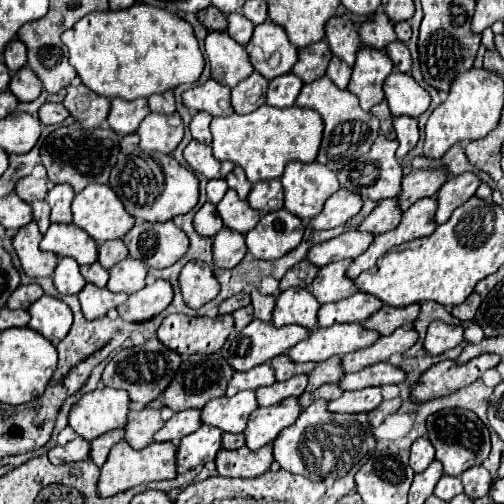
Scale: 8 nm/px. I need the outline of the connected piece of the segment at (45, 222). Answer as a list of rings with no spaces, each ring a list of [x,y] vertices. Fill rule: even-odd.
[[[34,201],[32,209],[34,209],[34,221],[38,223],[40,233],[44,235],[50,227],[50,207],[48,207],[46,201]]]

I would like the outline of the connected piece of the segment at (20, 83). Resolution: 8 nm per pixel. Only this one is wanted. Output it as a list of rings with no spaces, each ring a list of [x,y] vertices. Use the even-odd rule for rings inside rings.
[[[24,65],[20,71],[12,73],[10,91],[16,95],[18,101],[34,101],[42,93],[42,83],[32,73],[32,69],[28,69],[28,65]]]

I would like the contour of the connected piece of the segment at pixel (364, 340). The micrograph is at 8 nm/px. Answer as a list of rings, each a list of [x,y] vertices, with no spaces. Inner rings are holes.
[[[342,323],[332,327],[318,327],[308,339],[300,341],[296,347],[288,351],[290,359],[296,363],[306,361],[326,361],[332,355],[346,355],[364,347],[370,347],[380,339],[380,333],[372,329],[364,329],[362,323]]]

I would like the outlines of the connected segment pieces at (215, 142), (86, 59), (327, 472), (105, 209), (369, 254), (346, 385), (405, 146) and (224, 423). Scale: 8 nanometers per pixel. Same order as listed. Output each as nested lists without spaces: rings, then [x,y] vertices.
[[[262,105],[250,115],[232,113],[228,117],[214,117],[212,125],[212,151],[218,161],[232,161],[240,165],[250,183],[280,179],[286,163],[302,161],[312,163],[316,159],[322,139],[322,117],[312,109],[288,107],[278,109]]]
[[[132,5],[122,11],[94,11],[82,17],[72,29],[64,31],[62,41],[70,51],[70,63],[78,71],[82,83],[108,99],[138,99],[174,89],[182,83],[194,83],[204,69],[204,57],[200,53],[192,25],[160,7]]]
[[[316,399],[294,425],[280,431],[274,439],[274,459],[290,473],[310,481],[324,481],[326,477],[344,477],[374,447],[376,437],[368,423],[368,413],[332,413],[328,411],[326,399]]]
[[[100,183],[88,185],[74,197],[72,215],[72,223],[84,229],[98,243],[122,239],[136,223],[116,193],[112,193],[110,185]]]
[[[426,197],[416,201],[416,205],[412,205],[400,225],[394,231],[388,233],[380,233],[376,235],[376,239],[372,241],[372,245],[352,261],[352,265],[348,267],[348,277],[356,279],[362,271],[370,269],[376,265],[376,261],[388,253],[392,247],[398,247],[406,241],[412,241],[416,237],[426,237],[436,229],[436,221],[434,221],[434,213],[436,213],[436,199],[434,197]]]
[[[376,363],[372,367],[366,367],[356,373],[346,373],[340,381],[340,387],[344,391],[354,391],[354,389],[364,389],[372,385],[390,385],[390,383],[402,383],[406,379],[406,373],[390,363]]]
[[[396,117],[394,119],[394,129],[396,129],[396,135],[398,135],[398,151],[396,151],[396,157],[402,159],[408,151],[412,151],[418,143],[418,121],[412,119],[412,117]]]
[[[242,391],[234,397],[218,397],[202,409],[202,421],[228,433],[242,433],[250,413],[258,407],[254,391]]]

